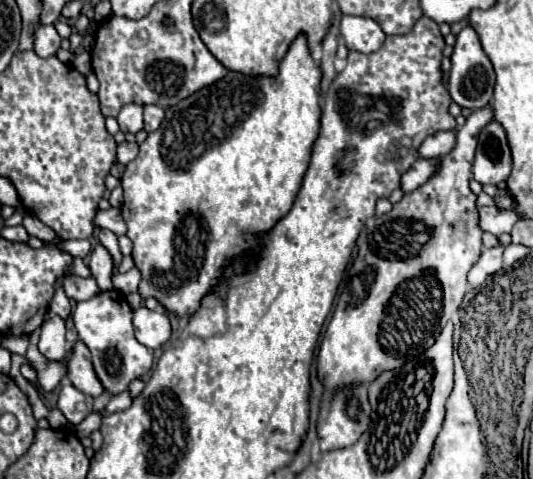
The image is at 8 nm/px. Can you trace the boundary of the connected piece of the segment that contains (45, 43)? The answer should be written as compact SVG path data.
M54 25L48 27L38 27L34 33L34 53L38 57L50 57L56 55L56 51L60 49L60 35L56 33Z

